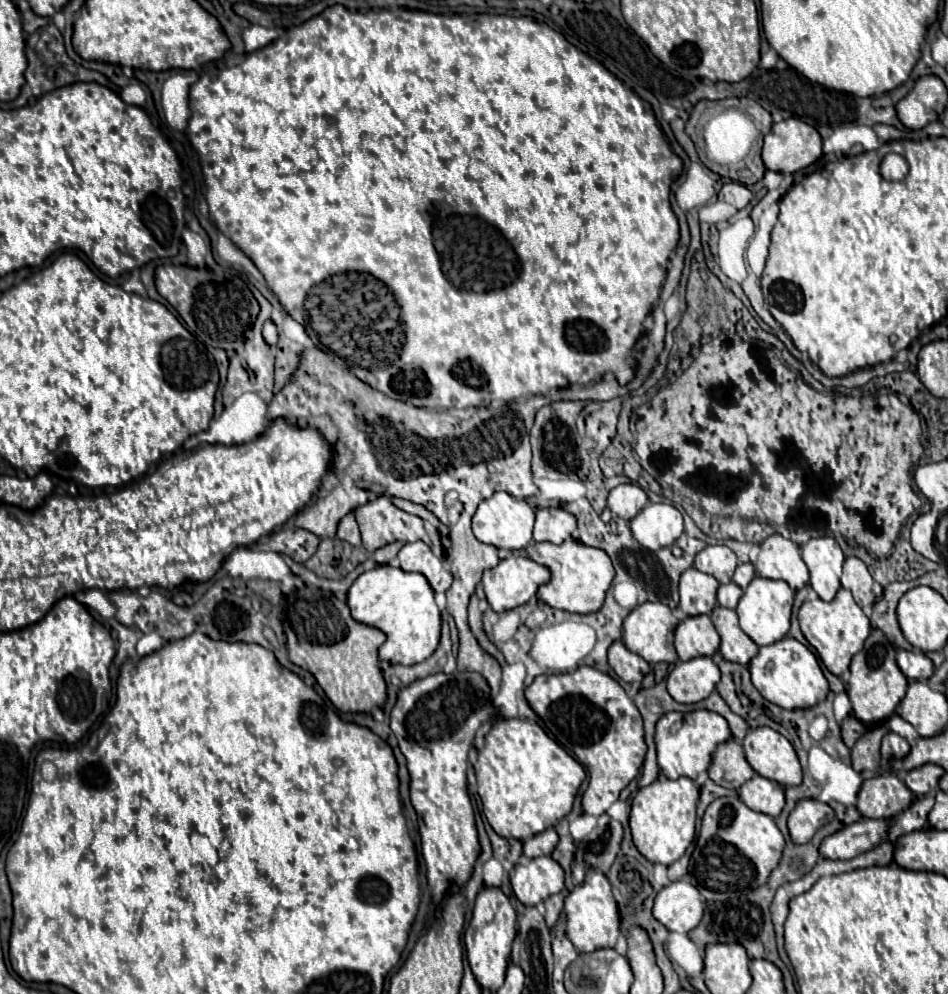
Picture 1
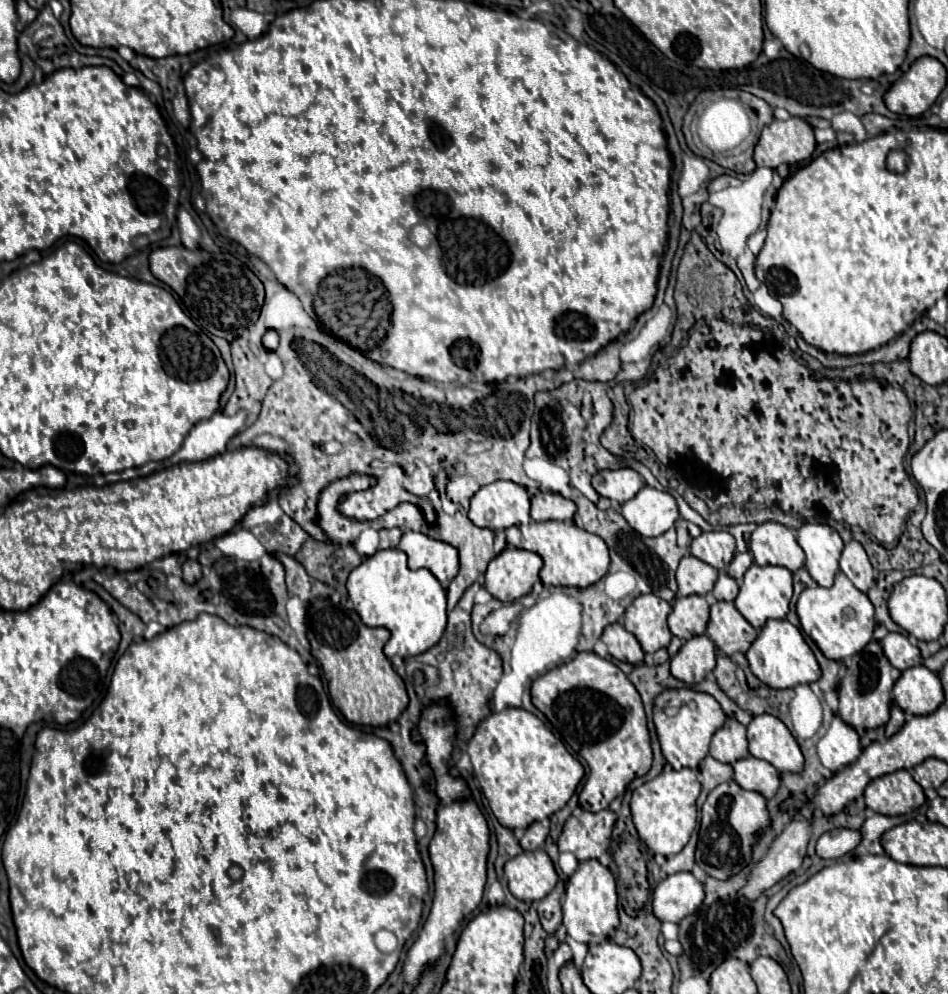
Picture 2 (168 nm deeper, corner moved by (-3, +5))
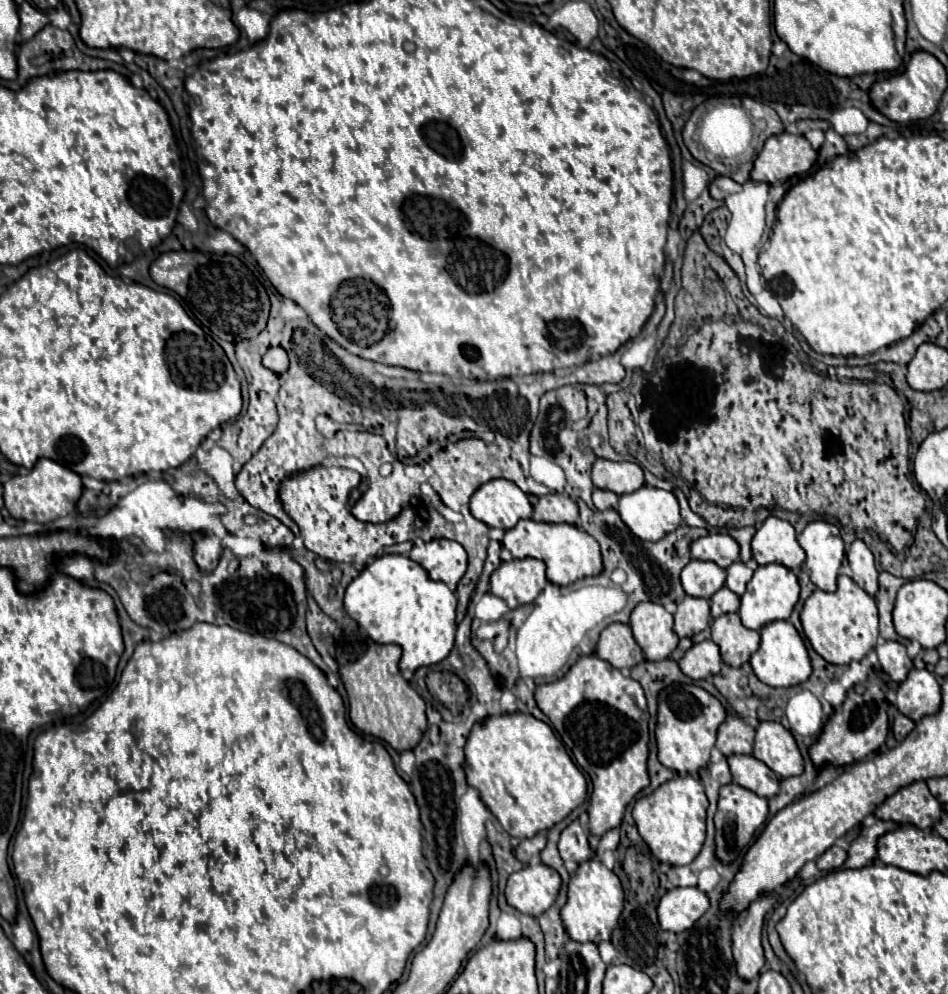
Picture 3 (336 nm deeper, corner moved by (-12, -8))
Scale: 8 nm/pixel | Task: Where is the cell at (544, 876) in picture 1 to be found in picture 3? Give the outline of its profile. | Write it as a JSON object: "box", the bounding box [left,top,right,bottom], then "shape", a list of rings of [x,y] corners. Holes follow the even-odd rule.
{"box":[504,863,560,917],"shape":[[[544,863],[540,865],[534,865],[534,867],[524,867],[516,873],[512,873],[508,877],[508,883],[506,883],[506,889],[504,889],[504,897],[506,897],[506,903],[512,905],[514,909],[518,909],[520,913],[526,913],[526,915],[532,915],[532,917],[538,917],[542,915],[552,903],[554,899],[558,897],[558,891],[560,891],[560,875],[556,871],[552,871],[552,867],[544,867]]]}

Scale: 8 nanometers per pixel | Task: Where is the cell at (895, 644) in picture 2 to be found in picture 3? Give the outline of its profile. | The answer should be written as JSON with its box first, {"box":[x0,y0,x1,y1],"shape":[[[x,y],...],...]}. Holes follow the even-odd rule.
{"box":[876,641,914,683],"shape":[[[884,641],[876,645],[876,655],[882,671],[894,681],[902,683],[908,675],[908,671],[914,667],[912,659],[906,653],[906,647],[896,641]]]}

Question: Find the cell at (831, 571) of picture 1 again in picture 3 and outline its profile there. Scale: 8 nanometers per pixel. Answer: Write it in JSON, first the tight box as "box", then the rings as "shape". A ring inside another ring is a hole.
{"box":[798,521,844,591],"shape":[[[812,521],[798,533],[798,541],[806,553],[804,567],[810,571],[812,583],[822,591],[836,591],[836,577],[844,559],[838,527],[828,521]]]}

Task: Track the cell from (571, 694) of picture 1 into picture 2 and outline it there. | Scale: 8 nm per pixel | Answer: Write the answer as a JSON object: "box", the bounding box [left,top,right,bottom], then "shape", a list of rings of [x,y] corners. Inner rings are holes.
{"box":[531,652,653,812],"shape":[[[579,652],[571,662],[535,678],[531,700],[551,722],[561,740],[571,744],[571,748],[589,764],[589,778],[579,794],[583,810],[599,812],[609,808],[609,804],[625,792],[631,780],[649,772],[653,750],[647,716],[639,692],[613,662],[595,652]]]}

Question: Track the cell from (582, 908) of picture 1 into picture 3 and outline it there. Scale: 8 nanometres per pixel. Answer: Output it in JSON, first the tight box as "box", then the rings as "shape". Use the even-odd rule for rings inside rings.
{"box":[560,859,624,943],"shape":[[[588,859],[580,863],[576,873],[570,877],[568,899],[566,905],[560,909],[560,919],[570,939],[580,943],[586,941],[600,943],[610,939],[610,933],[618,923],[622,907],[624,907],[624,893],[620,879],[610,869],[606,869],[598,859]]]}

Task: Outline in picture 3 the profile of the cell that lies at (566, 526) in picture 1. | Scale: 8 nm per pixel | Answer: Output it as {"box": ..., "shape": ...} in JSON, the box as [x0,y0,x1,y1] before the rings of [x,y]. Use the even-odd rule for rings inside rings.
{"box":[534,493,578,523],"shape":[[[548,493],[538,497],[534,505],[534,521],[542,523],[570,523],[578,521],[578,505],[564,493]]]}

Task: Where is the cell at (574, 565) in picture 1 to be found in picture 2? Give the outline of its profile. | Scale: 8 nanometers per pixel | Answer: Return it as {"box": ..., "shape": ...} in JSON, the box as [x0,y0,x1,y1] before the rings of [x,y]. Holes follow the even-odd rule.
{"box":[507,522,609,590],"shape":[[[531,522],[527,526],[513,526],[507,530],[507,542],[509,546],[531,550],[543,558],[543,568],[541,568],[541,582],[545,586],[573,586],[577,590],[585,590],[593,584],[597,584],[605,574],[609,572],[609,550],[607,544],[583,530],[577,528],[573,522]]]}

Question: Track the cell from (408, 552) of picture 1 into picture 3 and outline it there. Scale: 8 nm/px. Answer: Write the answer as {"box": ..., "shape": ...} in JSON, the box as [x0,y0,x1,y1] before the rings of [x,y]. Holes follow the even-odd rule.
{"box":[410,539,466,591],"shape":[[[432,539],[428,543],[416,541],[414,547],[412,547],[412,551],[410,551],[410,557],[428,571],[430,579],[446,583],[452,591],[456,589],[458,581],[462,579],[462,575],[466,571],[466,551],[464,551],[464,547],[460,543],[450,541],[450,539]]]}

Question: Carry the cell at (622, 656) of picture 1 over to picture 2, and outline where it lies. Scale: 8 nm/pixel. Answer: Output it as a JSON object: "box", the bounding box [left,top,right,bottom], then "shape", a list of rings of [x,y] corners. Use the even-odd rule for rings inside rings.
{"box":[601,624,645,666],"shape":[[[621,624],[607,626],[603,630],[601,640],[607,644],[607,650],[613,658],[617,658],[621,662],[627,662],[627,664],[633,664],[633,666],[643,664],[645,654],[641,650],[637,638],[631,632],[627,632]]]}

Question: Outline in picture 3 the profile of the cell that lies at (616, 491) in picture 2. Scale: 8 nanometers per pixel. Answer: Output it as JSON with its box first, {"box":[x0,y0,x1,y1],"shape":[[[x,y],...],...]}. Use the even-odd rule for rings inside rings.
{"box":[592,459,644,495],"shape":[[[596,459],[592,465],[592,483],[600,489],[610,489],[618,495],[632,493],[644,485],[644,473],[638,463]]]}

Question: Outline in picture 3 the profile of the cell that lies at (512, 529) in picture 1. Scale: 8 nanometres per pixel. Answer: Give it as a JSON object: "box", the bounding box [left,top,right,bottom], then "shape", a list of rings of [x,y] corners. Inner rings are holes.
{"box":[470,479,532,529],"shape":[[[490,479],[474,491],[470,511],[488,527],[510,529],[520,519],[532,515],[532,505],[528,495],[516,483],[508,479]]]}

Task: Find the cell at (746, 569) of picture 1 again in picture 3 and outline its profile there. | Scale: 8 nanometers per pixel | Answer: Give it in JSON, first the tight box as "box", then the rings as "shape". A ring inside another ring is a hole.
{"box":[726,561,752,595],"shape":[[[736,561],[726,569],[726,587],[732,589],[736,595],[742,595],[746,591],[746,583],[752,577],[752,569],[748,569],[744,563]]]}

